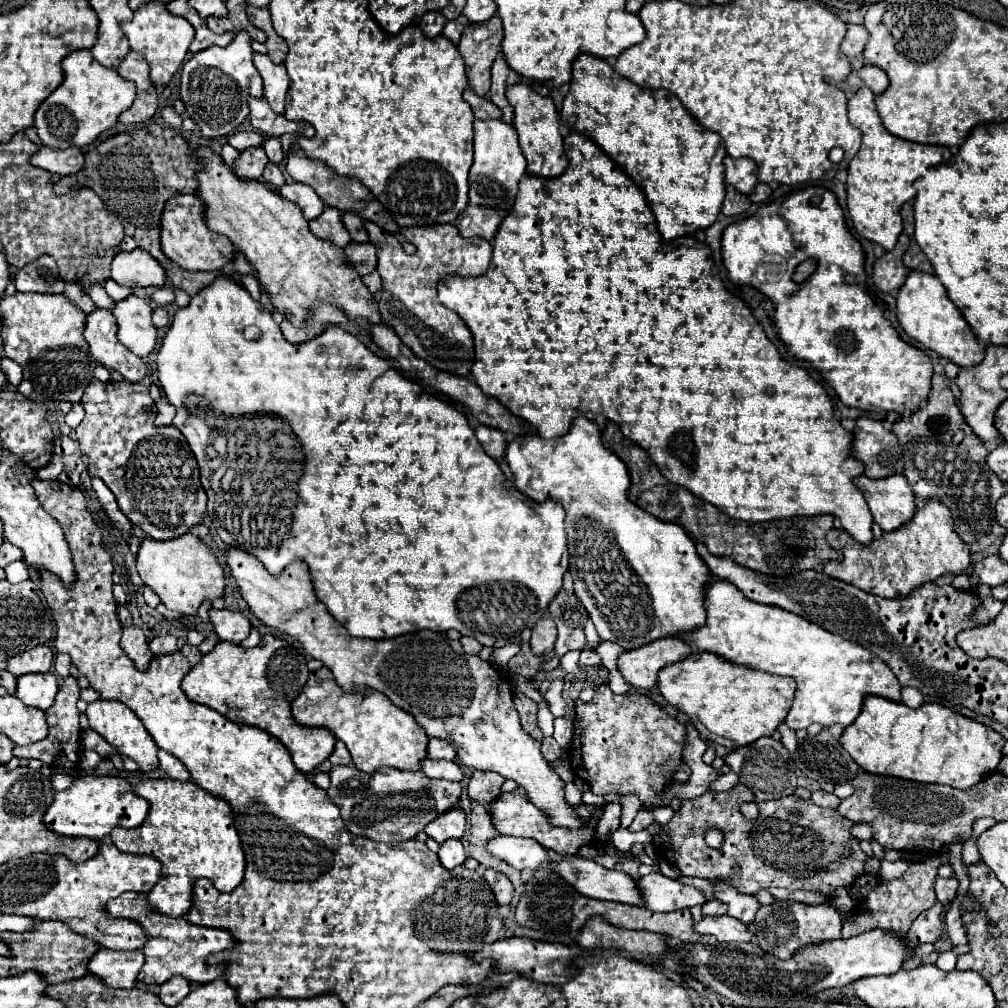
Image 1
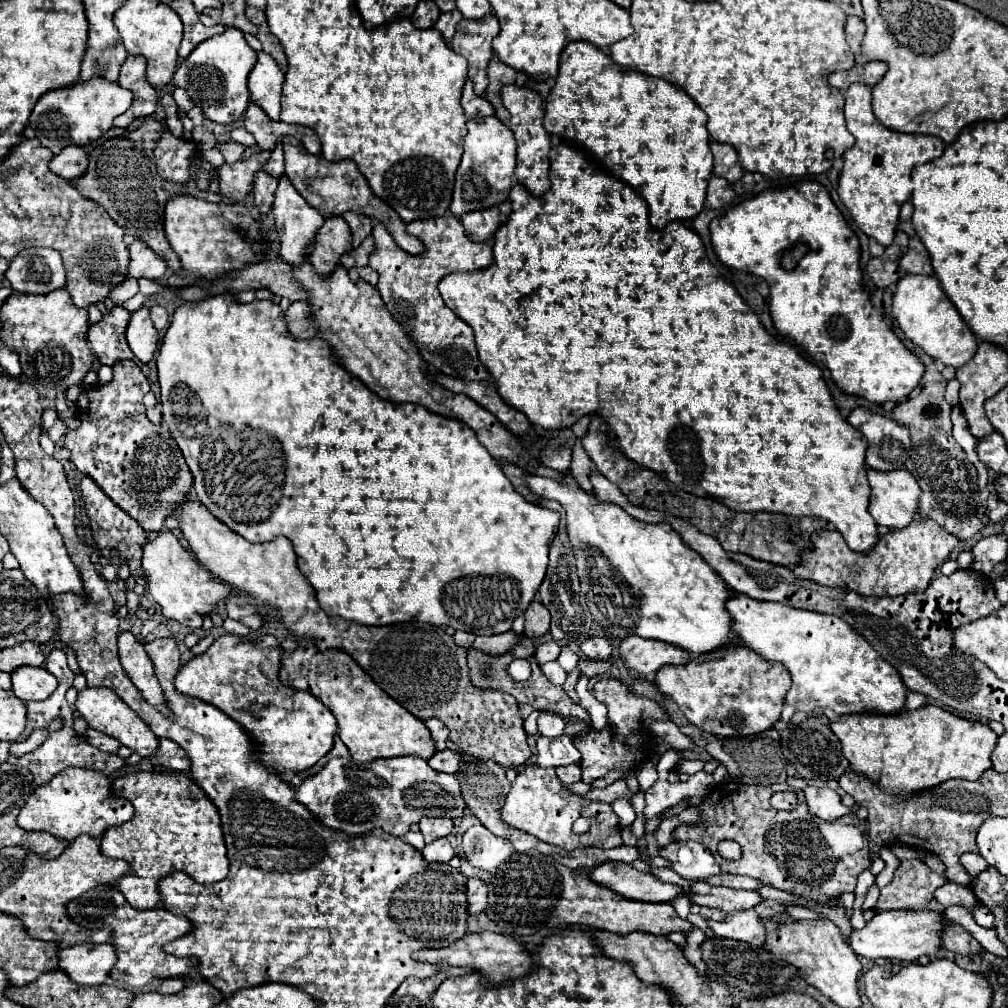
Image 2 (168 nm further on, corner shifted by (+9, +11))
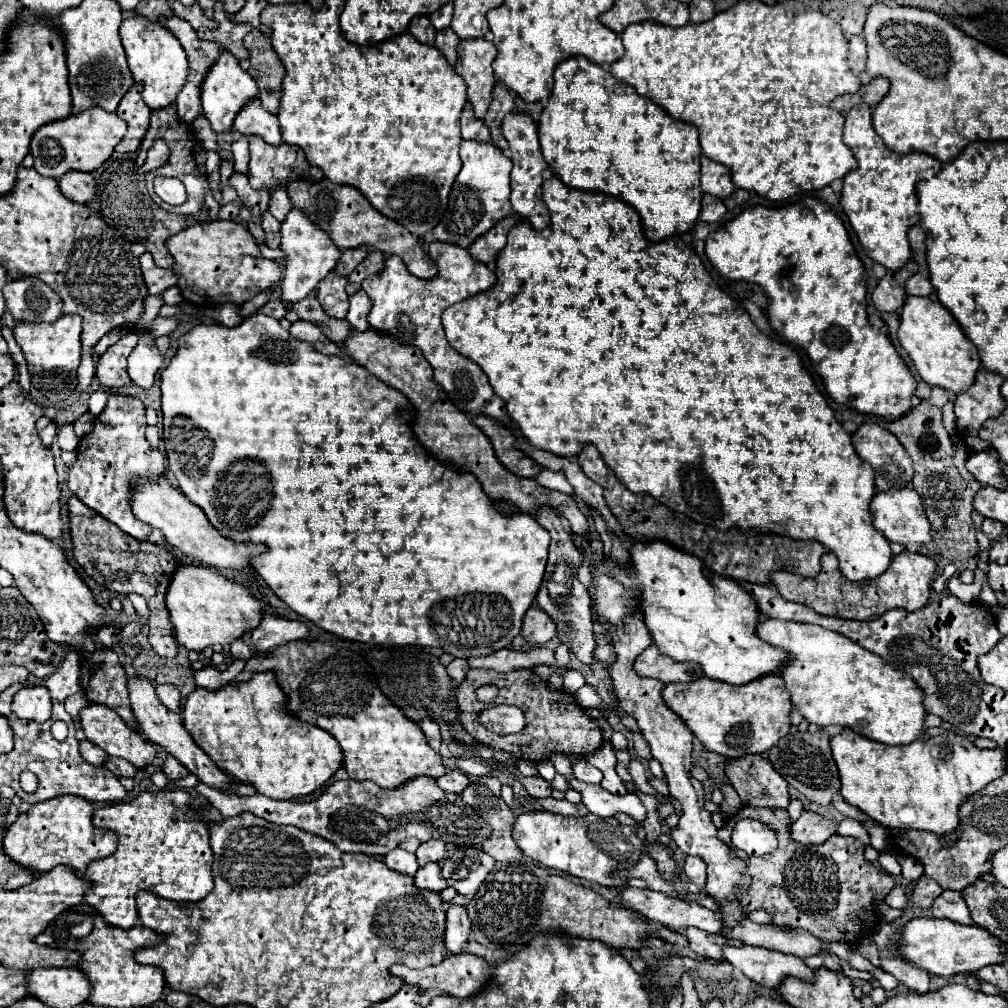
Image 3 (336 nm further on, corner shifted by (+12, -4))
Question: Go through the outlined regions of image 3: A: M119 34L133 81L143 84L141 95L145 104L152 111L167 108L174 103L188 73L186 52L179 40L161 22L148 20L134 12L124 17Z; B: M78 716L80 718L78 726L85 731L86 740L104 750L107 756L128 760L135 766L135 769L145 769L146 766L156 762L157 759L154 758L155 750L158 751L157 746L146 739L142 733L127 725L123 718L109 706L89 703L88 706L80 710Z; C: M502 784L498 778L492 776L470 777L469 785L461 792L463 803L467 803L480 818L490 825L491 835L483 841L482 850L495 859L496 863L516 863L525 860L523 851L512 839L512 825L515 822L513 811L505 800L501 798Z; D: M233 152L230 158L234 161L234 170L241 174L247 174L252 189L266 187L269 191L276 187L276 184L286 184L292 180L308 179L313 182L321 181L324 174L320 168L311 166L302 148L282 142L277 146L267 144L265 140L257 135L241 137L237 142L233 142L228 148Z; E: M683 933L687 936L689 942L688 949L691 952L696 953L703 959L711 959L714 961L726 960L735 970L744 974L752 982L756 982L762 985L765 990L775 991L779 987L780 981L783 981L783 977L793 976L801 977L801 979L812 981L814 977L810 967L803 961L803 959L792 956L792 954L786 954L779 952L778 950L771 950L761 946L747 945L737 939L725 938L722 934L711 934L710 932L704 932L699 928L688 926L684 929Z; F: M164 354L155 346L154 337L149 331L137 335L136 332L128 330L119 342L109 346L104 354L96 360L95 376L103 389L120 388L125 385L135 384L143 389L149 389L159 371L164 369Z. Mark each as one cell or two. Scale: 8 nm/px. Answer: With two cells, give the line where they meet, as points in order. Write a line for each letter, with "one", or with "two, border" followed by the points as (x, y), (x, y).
A: one
B: one
C: one
D: two, border (247, 137), (249, 148), (248, 174)
E: two, border (743, 944), (736, 946), (726, 943), (721, 948), (724, 959)
F: two, border (138, 336), (136, 343), (127, 356), (127, 373), (131, 383)

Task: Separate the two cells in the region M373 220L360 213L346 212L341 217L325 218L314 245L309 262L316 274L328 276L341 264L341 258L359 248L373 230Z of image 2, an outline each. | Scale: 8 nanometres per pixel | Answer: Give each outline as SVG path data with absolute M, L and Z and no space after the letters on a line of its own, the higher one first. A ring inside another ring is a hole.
M346 212L345 215L341 215L342 219L349 225L351 232L351 245L353 248L359 248L361 243L365 241L373 230L373 220L370 220L366 215L360 213Z
M342 217L325 218L314 245L309 262L316 274L328 276L341 264L341 258L353 250L349 225Z

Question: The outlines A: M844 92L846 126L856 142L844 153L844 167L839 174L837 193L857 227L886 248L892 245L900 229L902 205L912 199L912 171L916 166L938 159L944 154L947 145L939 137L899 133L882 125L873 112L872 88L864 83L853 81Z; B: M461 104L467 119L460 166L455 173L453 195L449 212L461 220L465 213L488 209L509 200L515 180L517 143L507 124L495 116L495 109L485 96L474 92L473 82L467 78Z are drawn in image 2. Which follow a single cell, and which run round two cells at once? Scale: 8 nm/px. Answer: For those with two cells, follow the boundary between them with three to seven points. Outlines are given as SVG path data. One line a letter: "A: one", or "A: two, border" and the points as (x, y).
A: one
B: two, border (494, 116), (475, 116), (467, 120)

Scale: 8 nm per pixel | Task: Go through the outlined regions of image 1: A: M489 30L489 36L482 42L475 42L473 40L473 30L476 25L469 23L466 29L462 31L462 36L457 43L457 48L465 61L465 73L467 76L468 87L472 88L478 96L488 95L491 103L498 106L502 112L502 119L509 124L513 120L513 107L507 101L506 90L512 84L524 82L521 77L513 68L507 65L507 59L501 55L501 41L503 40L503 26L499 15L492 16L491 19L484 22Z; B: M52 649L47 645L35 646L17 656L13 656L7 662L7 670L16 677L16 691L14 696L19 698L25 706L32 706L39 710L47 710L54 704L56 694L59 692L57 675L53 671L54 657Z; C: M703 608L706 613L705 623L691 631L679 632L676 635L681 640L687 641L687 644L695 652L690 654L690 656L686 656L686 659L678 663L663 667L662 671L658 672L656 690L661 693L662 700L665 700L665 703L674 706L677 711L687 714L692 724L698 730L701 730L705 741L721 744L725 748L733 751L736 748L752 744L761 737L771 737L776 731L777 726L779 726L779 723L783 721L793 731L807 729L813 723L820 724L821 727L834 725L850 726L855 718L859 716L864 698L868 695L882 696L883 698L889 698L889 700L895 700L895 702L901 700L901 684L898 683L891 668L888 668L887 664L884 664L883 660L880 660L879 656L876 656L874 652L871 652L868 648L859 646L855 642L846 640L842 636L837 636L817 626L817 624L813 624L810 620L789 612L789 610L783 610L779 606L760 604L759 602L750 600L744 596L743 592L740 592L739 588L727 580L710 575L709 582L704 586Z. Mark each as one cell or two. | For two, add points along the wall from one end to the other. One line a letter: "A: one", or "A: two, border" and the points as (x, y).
A: two, border (500, 54), (494, 59), (489, 70), (490, 84), (488, 94)
B: two, border (52, 670), (24, 673), (16, 677)
C: two, border (695, 652), (716, 653), (737, 665), (789, 676), (795, 682), (795, 691), (784, 721)

